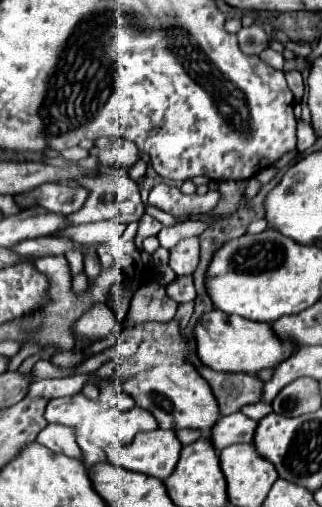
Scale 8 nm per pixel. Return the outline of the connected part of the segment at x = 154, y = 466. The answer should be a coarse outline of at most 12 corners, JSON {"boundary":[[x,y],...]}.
{"boundary":[[174,431],[106,449],[124,469],[164,479],[180,457]]}

